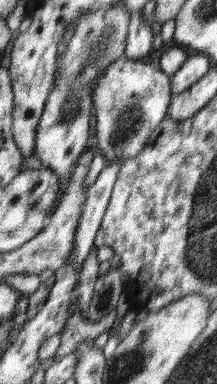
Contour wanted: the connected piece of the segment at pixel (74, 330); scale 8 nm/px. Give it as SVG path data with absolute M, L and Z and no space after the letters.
M75 304L73 313L68 316L65 327L60 334L61 344L54 356L58 359L71 354L81 343L89 339L94 340L97 336L111 331L113 324L115 324L115 318L117 318L117 312L111 310L101 320L98 320L99 322L91 322L82 315L78 304Z

